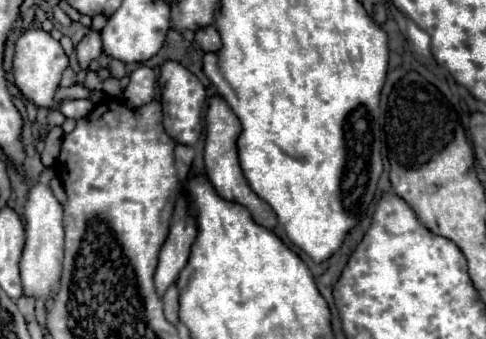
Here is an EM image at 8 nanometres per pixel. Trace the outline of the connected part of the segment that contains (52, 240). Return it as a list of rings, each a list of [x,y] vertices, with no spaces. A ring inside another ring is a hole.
[[[48,168],[42,172],[38,184],[30,190],[24,208],[26,216],[26,246],[20,260],[22,274],[22,294],[34,300],[42,300],[46,312],[54,304],[54,294],[58,294],[58,282],[62,278],[62,258],[64,258],[64,226],[62,226],[62,204],[54,198],[48,188],[54,172]]]

